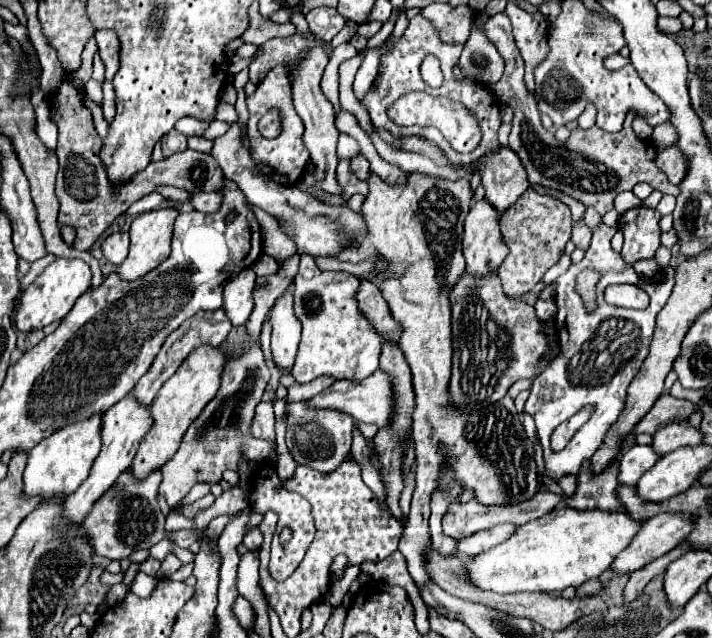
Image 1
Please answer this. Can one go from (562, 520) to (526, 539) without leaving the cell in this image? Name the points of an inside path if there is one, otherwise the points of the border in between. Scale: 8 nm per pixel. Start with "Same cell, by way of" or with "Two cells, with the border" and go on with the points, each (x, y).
Same cell, by way of (547, 539)

